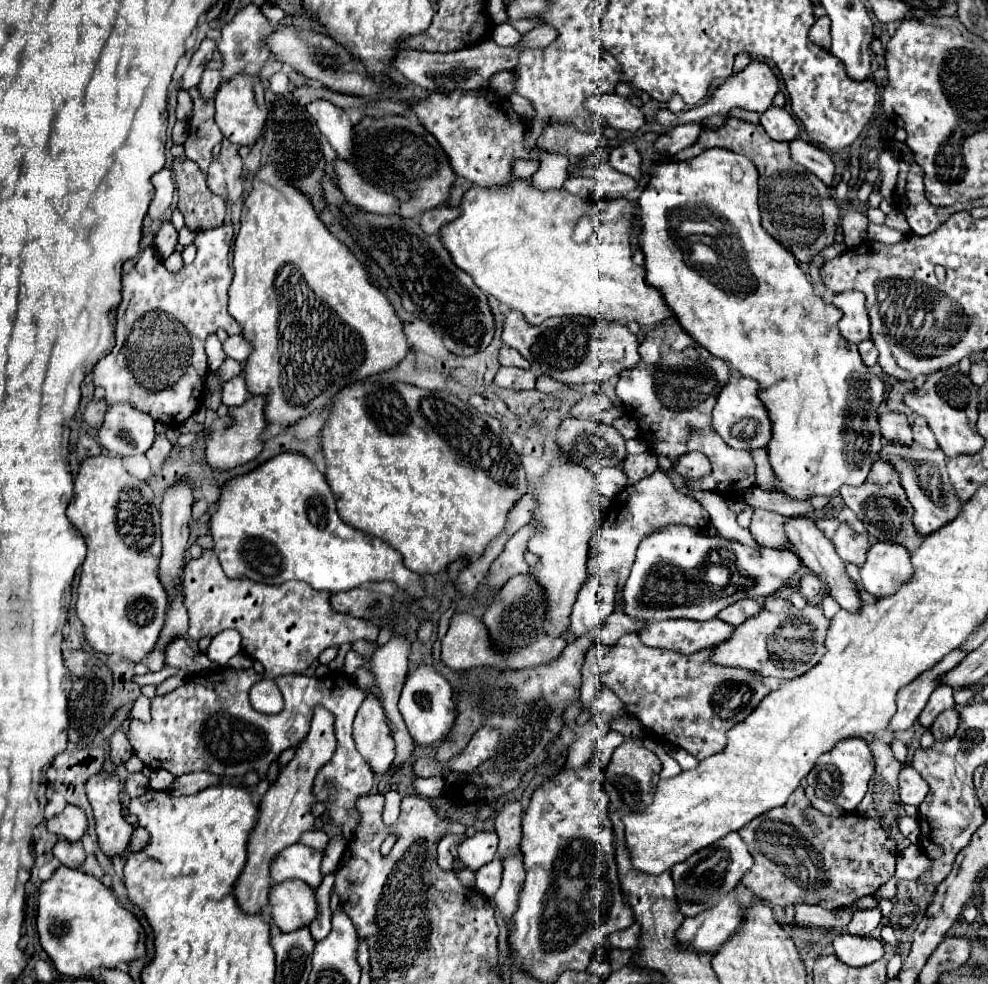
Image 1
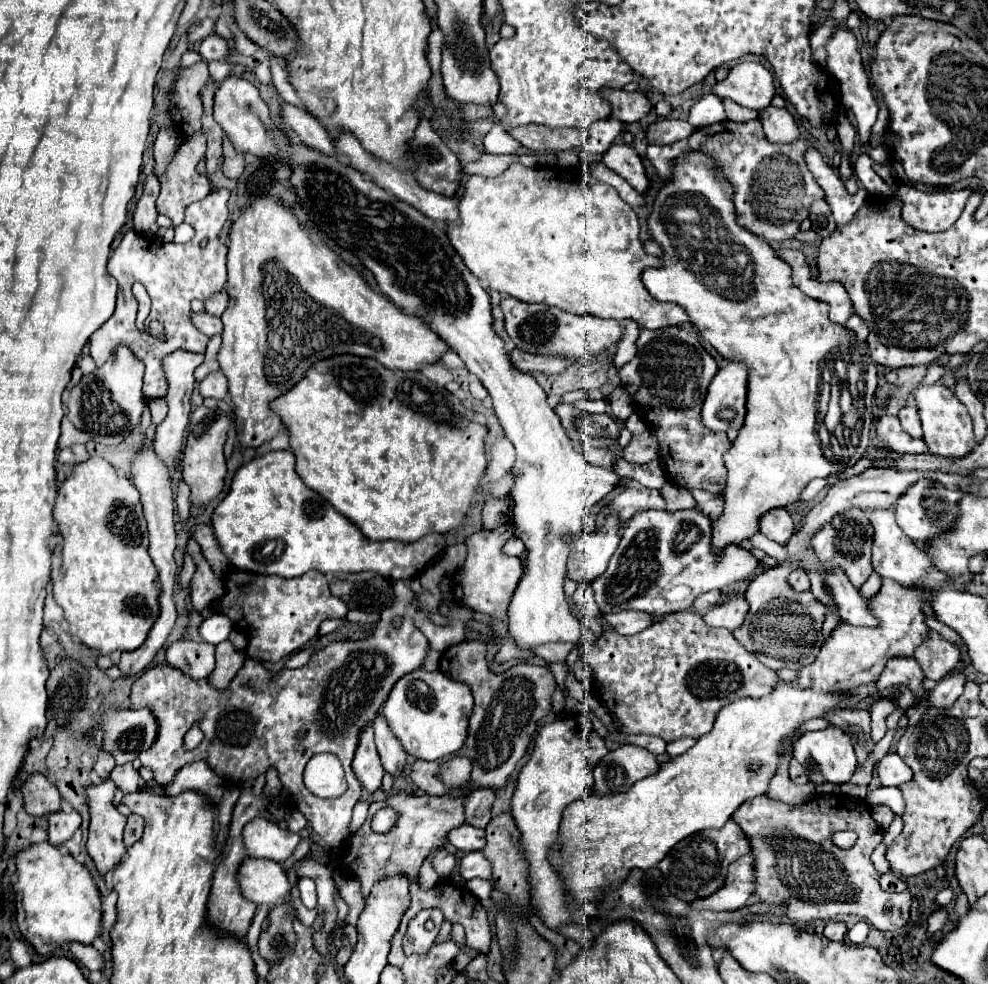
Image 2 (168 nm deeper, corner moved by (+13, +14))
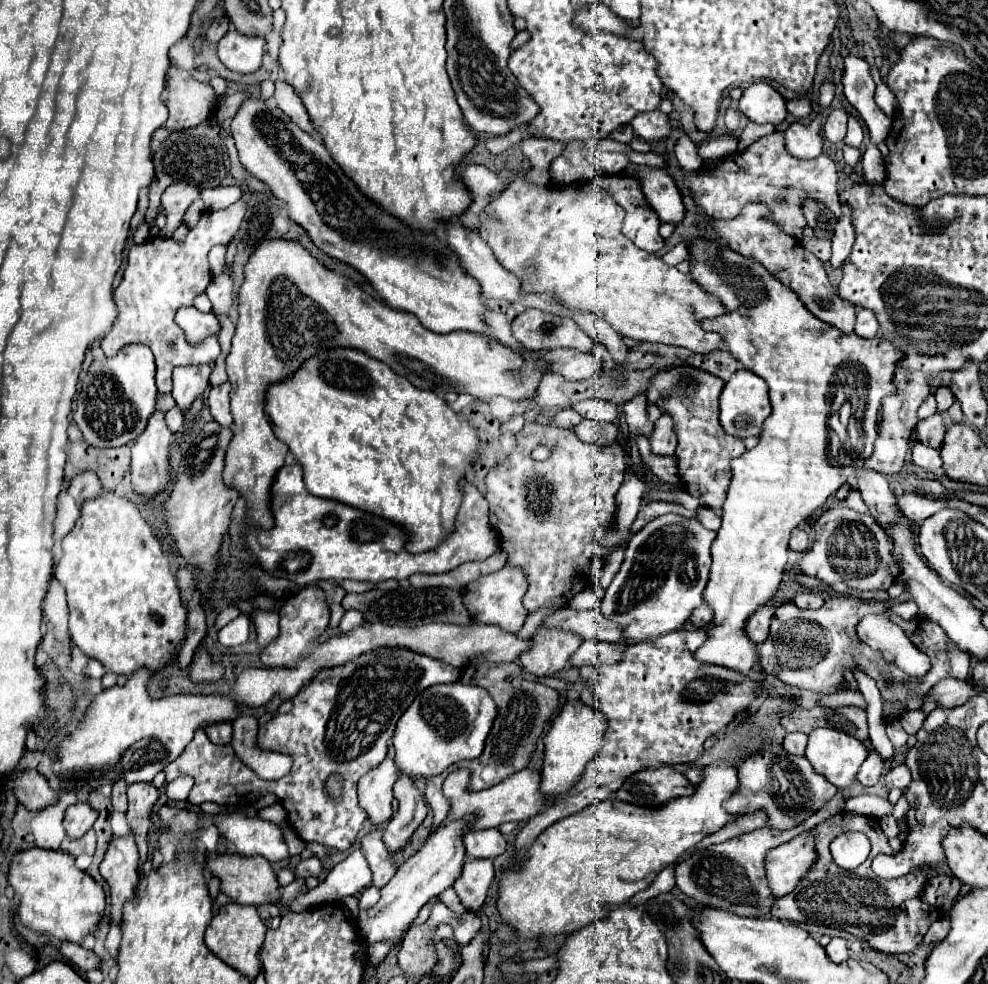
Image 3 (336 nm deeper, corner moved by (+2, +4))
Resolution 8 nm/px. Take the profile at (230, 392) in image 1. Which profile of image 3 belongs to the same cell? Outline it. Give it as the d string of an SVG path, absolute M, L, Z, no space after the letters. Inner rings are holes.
M225 382L221 386L213 386L209 392L209 398L207 398L213 420L225 428L229 428L233 424L233 418L229 412L229 392L231 392L231 384Z

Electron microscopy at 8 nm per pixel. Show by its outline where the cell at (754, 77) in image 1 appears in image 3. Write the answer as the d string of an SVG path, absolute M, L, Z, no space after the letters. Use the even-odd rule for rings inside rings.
M751 84L739 100L739 110L757 124L781 124L787 118L783 96L769 84Z

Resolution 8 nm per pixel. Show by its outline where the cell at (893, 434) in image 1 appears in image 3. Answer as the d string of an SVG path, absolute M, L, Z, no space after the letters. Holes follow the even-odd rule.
M913 442L913 446L911 446L911 456L913 456L913 462L915 462L917 466L921 466L921 468L933 472L933 474L943 466L941 456L939 456L939 450L927 448L927 446L923 446L921 442Z

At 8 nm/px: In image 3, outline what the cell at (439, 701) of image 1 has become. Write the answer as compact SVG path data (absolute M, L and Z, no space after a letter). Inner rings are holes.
M453 682L427 688L399 718L393 734L399 774L411 778L433 778L445 772L451 764L479 758L495 716L497 704L481 686Z

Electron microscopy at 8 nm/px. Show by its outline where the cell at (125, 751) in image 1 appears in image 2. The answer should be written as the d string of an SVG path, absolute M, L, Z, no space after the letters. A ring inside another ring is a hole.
M100 750L100 752L98 752L98 758L96 758L96 764L94 764L94 772L96 772L100 778L106 778L106 776L112 772L114 766L116 766L116 762L114 762L114 758L110 756L110 752Z

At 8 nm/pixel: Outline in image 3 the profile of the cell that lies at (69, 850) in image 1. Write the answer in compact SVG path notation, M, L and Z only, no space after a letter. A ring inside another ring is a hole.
M79 802L79 804L71 804L65 812L65 832L71 838L79 838L83 836L87 830L91 830L93 822L97 820L97 812L87 804L87 802Z

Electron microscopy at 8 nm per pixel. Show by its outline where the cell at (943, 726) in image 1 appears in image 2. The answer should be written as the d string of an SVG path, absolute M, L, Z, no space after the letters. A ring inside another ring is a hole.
M952 674L952 676L942 678L940 684L932 692L928 692L926 702L934 708L950 708L962 694L964 682L966 682L964 674Z

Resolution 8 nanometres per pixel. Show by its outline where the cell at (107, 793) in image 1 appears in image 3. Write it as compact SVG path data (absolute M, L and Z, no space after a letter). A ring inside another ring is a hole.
M133 836L111 840L111 846L101 862L101 876L111 892L111 924L121 922L121 910L127 900L133 900L139 874L139 852Z

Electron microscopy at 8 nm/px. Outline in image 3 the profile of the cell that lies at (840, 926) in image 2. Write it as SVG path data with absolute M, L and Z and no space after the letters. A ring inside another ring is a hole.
M831 938L831 942L825 946L825 952L829 954L829 960L845 962L847 956L847 942L843 938Z

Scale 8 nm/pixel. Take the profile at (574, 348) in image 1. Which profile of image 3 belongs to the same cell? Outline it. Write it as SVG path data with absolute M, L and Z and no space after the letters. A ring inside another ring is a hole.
M525 310L511 324L513 336L531 352L553 348L575 348L591 352L595 340L577 328L569 318L541 314L541 310Z

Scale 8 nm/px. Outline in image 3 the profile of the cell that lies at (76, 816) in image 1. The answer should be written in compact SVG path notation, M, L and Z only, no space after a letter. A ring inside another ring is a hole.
M17 770L13 774L13 792L25 808L37 812L57 802L57 792L47 784L47 778L35 770Z

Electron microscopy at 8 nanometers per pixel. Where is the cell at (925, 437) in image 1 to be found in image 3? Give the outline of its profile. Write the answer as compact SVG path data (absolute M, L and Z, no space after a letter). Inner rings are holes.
M935 414L923 422L917 424L917 434L919 434L919 440L929 446L929 448L939 448L943 438L945 438L945 420L941 414Z

